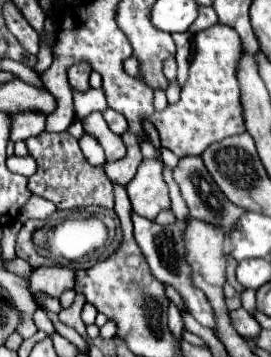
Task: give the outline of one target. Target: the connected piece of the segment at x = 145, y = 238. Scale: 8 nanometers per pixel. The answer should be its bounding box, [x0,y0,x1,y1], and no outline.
[132,212,216,330]

